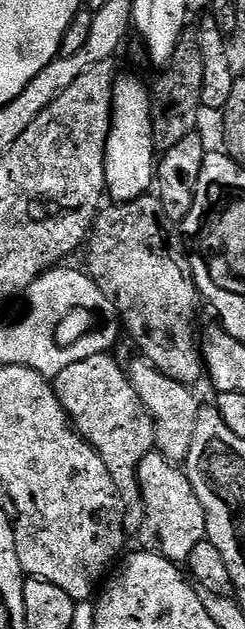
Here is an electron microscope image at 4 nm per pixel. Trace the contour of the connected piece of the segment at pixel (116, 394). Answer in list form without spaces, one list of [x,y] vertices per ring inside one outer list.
[[[106,353],[75,361],[75,365],[67,365],[63,373],[52,376],[51,382],[73,430],[93,446],[99,457],[103,457],[103,465],[107,465],[107,473],[111,473],[111,481],[123,508],[126,532],[137,533],[141,530],[145,516],[137,470],[139,461],[143,461],[143,457],[154,450],[155,433],[151,417],[145,412],[126,370],[111,356]]]

